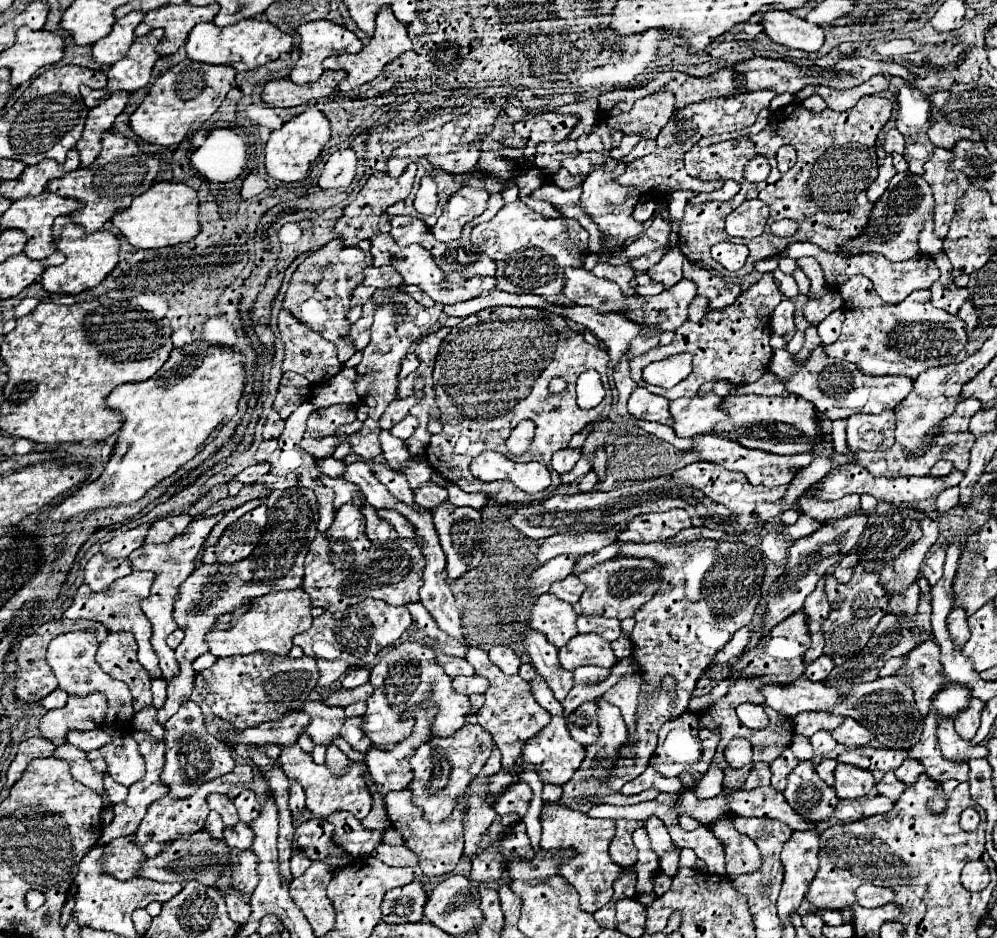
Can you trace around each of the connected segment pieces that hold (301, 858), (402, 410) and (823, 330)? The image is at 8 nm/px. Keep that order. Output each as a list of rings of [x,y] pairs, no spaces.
[[[294,849],[292,859],[290,859],[290,865],[292,865],[292,875],[294,875],[294,877],[302,875],[302,873],[308,869],[308,863],[310,863],[308,855],[304,855],[302,851],[296,851],[296,849]]]
[[[416,397],[394,399],[392,403],[388,403],[388,407],[386,407],[384,415],[380,417],[380,429],[390,429],[390,427],[392,427],[392,425],[396,425],[398,421],[402,421],[402,419],[408,415],[410,407],[412,407],[412,405],[416,405],[416,403],[418,403],[418,399],[416,399]]]
[[[840,309],[840,311],[836,311],[834,315],[830,315],[830,319],[824,319],[824,321],[820,323],[818,335],[820,335],[820,339],[822,339],[824,345],[830,345],[830,343],[834,343],[834,341],[838,339],[842,321],[844,321],[844,313],[842,313],[842,309]]]

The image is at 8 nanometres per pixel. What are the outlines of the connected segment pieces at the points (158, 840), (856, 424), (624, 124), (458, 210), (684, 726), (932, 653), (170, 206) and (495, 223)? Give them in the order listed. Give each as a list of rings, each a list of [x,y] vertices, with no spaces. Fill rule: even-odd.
[[[214,779],[214,781],[208,781],[208,783],[202,783],[198,787],[198,791],[194,795],[190,795],[190,799],[172,799],[170,795],[164,795],[160,797],[160,801],[152,803],[142,819],[142,823],[138,825],[138,831],[136,831],[136,845],[144,851],[146,857],[152,857],[152,855],[158,855],[164,847],[164,843],[172,841],[172,839],[178,839],[182,835],[192,835],[196,831],[202,831],[204,825],[206,825],[206,817],[208,817],[208,803],[206,803],[206,797],[208,793],[212,791],[224,791],[224,785],[220,785],[220,779]]]
[[[882,411],[880,415],[856,413],[848,417],[848,447],[852,451],[882,451],[894,445],[894,411]]]
[[[658,91],[648,97],[642,97],[634,103],[628,113],[616,115],[608,119],[608,125],[620,129],[622,133],[644,133],[648,137],[656,137],[660,129],[668,123],[674,113],[674,99],[670,91]]]
[[[460,187],[444,205],[444,213],[440,215],[438,223],[432,227],[432,233],[438,241],[452,241],[460,237],[462,227],[476,215],[486,209],[488,191]]]
[[[686,711],[664,723],[650,765],[664,777],[680,777],[688,769],[688,757],[700,757],[696,749],[690,749],[690,741],[698,741],[698,717]]]
[[[926,641],[908,653],[908,661],[896,671],[914,691],[914,701],[922,717],[928,715],[932,695],[942,685],[940,647],[936,641]]]
[[[174,181],[154,183],[146,193],[138,195],[128,209],[116,213],[112,217],[112,223],[136,249],[168,247],[168,245],[190,241],[200,233],[196,191],[186,183],[174,183]]]
[[[522,201],[504,205],[490,221],[470,233],[472,245],[496,263],[496,289],[510,293],[558,295],[564,287],[564,269],[582,267],[588,255],[588,231],[572,219],[548,219],[530,211]],[[536,249],[536,253],[528,253]]]

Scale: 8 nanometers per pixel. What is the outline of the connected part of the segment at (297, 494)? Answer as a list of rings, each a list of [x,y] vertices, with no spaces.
[[[290,487],[284,491],[272,491],[268,497],[268,525],[266,525],[266,541],[258,543],[252,555],[238,563],[212,563],[200,565],[188,575],[188,579],[180,585],[174,603],[174,621],[180,629],[184,629],[186,637],[176,647],[176,661],[180,665],[180,675],[168,683],[168,699],[164,707],[158,709],[158,721],[166,725],[170,715],[174,715],[184,699],[192,693],[194,683],[194,669],[192,661],[208,651],[204,645],[204,635],[214,627],[216,615],[224,615],[228,611],[236,611],[238,607],[246,605],[254,597],[298,589],[302,585],[304,575],[304,557],[312,539],[316,537],[318,525],[318,503],[310,489],[306,487]]]

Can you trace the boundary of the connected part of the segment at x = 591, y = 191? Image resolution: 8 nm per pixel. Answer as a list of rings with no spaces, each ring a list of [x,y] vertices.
[[[604,153],[604,163],[592,167],[588,177],[584,179],[584,183],[582,183],[582,197],[580,197],[582,209],[594,219],[594,223],[604,233],[606,247],[614,247],[614,249],[618,249],[626,239],[638,237],[644,231],[642,223],[632,219],[632,209],[640,201],[640,195],[636,195],[636,189],[622,187],[622,185],[618,185],[614,181],[618,175],[624,173],[624,169],[626,169],[626,165],[622,161],[612,159],[610,153]]]

